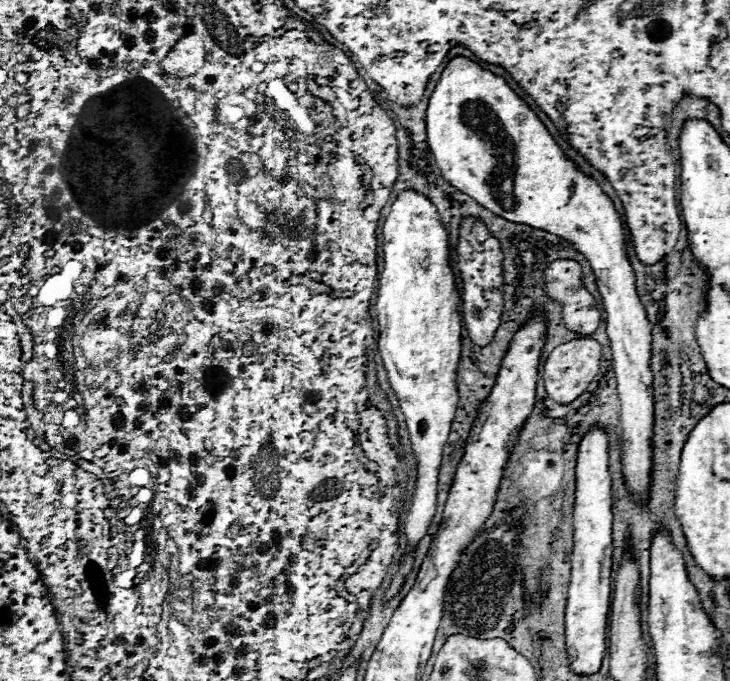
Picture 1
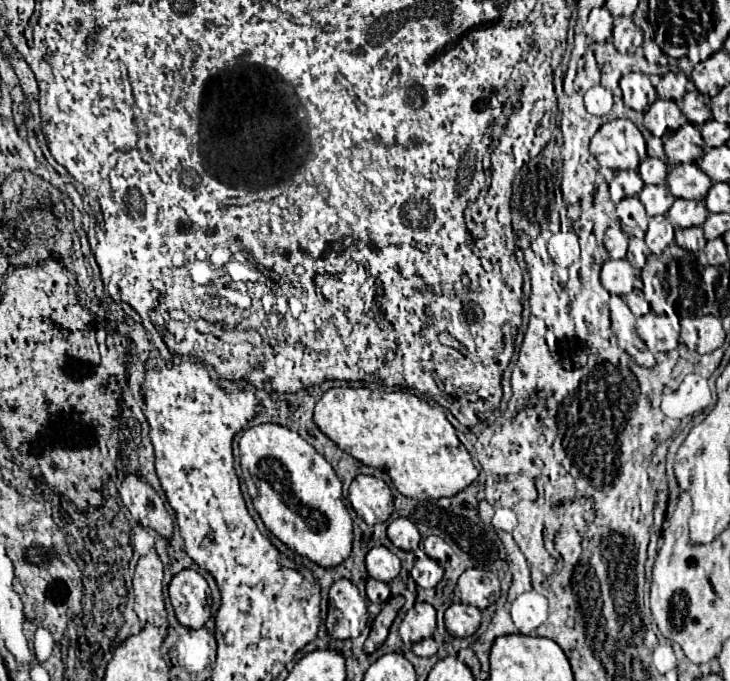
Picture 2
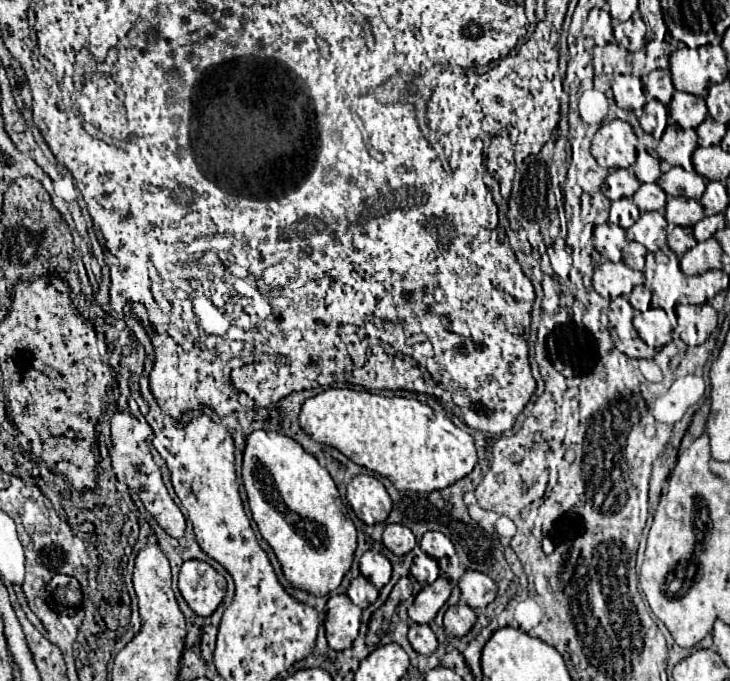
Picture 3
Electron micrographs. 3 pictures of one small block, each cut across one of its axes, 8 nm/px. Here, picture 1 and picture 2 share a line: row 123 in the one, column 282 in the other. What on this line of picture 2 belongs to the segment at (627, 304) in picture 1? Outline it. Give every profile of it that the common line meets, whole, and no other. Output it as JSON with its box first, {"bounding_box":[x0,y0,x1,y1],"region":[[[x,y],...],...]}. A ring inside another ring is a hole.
{"bounding_box":[240,424,352,568],"region":[[[260,424],[248,428],[240,438],[240,466],[248,494],[264,526],[300,556],[328,568],[344,562],[352,550],[352,518],[342,502],[342,482],[326,458],[310,446],[298,432],[280,424]]]}

